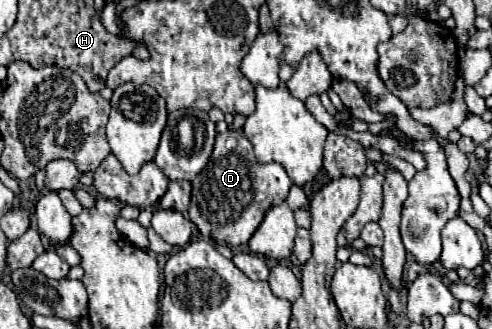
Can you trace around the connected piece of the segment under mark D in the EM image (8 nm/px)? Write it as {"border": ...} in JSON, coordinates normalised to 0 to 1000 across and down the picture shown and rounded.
{"border":[[[461,395],[453,407],[441,407],[437,426],[437,456],[429,468],[429,505],[421,498],[421,511],[392,547],[392,608],[400,614],[404,650],[417,657],[429,675],[429,723],[441,742],[461,742],[465,754],[498,754],[510,711],[522,699],[522,687],[530,681],[543,632],[571,620],[591,571],[591,547],[579,523],[579,511],[571,511],[571,498],[530,498],[518,468],[514,468],[514,438],[482,395]]]}

